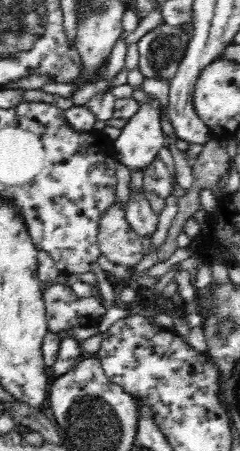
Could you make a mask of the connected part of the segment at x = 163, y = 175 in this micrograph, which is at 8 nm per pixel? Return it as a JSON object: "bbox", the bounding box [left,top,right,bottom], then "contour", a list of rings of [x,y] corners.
{"bbox":[143,158,174,216],"contour":[[[159,158],[144,167],[143,173],[145,197],[150,203],[151,211],[158,216],[163,208],[167,206],[167,198],[169,198],[170,186],[174,178],[169,169],[167,169],[167,165]]]}

